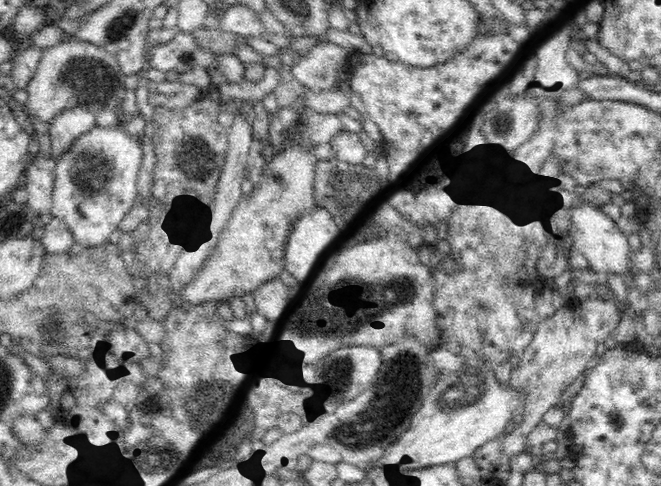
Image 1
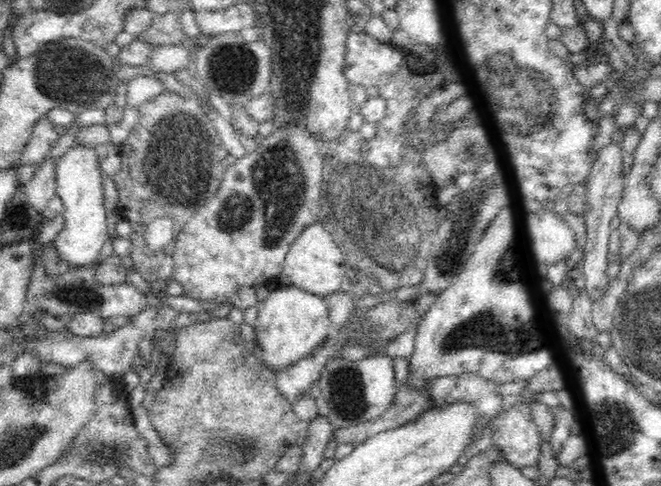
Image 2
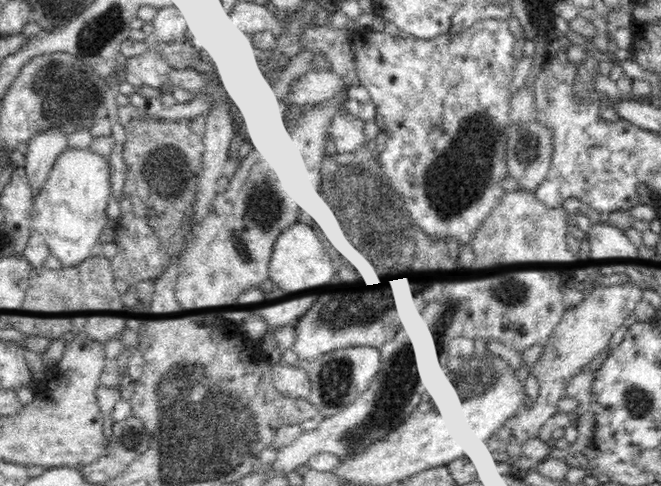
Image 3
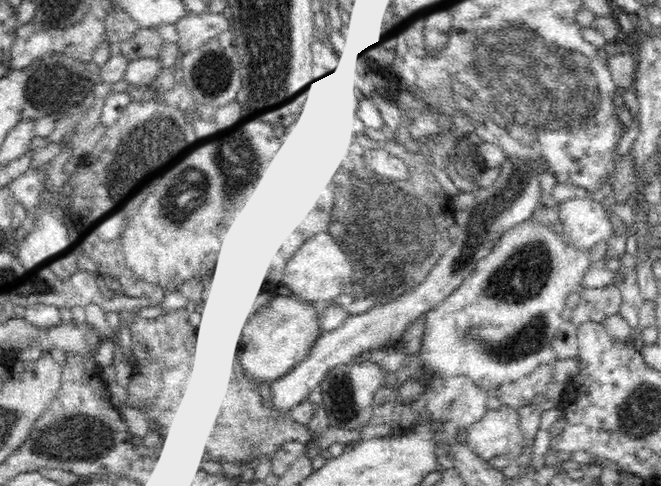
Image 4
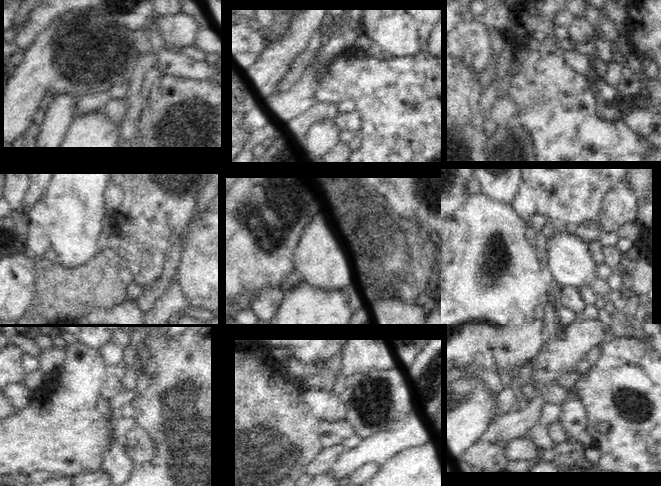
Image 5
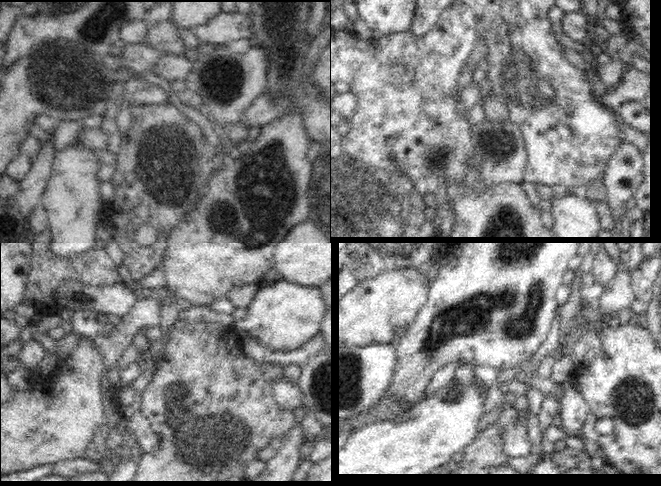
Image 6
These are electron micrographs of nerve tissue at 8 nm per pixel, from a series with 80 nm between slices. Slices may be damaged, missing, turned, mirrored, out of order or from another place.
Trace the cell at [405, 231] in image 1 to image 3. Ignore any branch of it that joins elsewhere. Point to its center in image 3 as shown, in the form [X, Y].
[380, 245]

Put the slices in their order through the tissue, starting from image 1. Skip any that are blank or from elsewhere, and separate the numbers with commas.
1, 3, 5, 6, 2, 4

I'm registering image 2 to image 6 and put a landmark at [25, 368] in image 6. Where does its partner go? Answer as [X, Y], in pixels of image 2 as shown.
[22, 376]

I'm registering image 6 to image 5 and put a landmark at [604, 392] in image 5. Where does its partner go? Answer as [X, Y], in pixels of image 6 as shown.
[607, 387]

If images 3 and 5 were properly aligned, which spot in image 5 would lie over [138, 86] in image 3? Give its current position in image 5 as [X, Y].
[175, 44]

